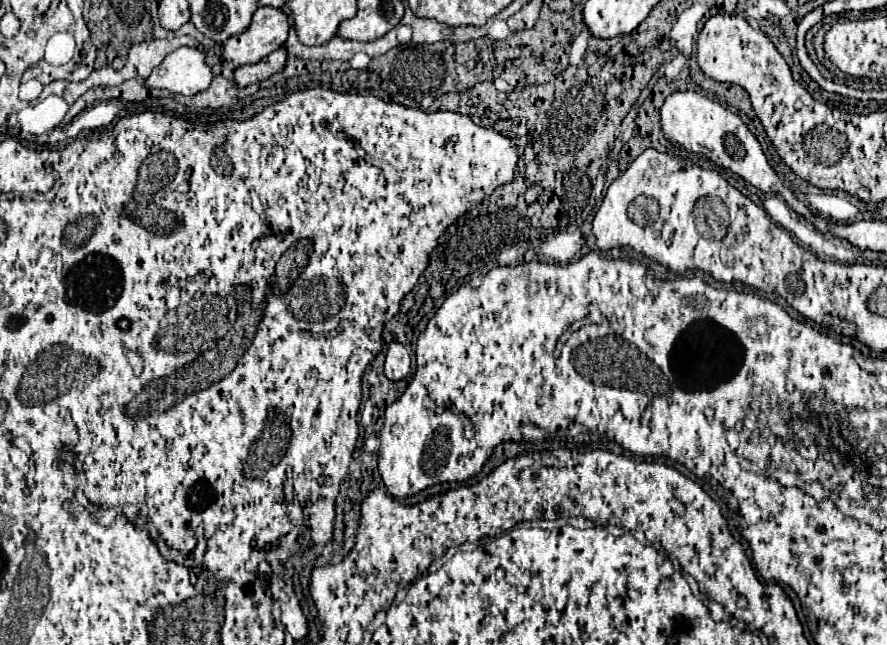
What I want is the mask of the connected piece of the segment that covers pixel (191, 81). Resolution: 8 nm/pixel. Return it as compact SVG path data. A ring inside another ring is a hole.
M179 47L169 53L147 77L147 85L181 95L197 95L209 89L213 71L205 61L207 53L199 47Z

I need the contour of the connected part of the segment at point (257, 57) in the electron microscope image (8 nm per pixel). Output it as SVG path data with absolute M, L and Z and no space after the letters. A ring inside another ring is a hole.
M259 7L249 29L223 43L223 61L233 63L235 67L259 63L271 51L283 47L289 29L291 19L283 9Z

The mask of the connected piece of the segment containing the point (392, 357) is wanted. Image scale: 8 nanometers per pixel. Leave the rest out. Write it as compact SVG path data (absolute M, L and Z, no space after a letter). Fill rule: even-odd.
M391 343L389 351L387 351L387 359L385 359L385 375L391 381L399 381L403 377L409 375L409 351L401 345L401 343Z

